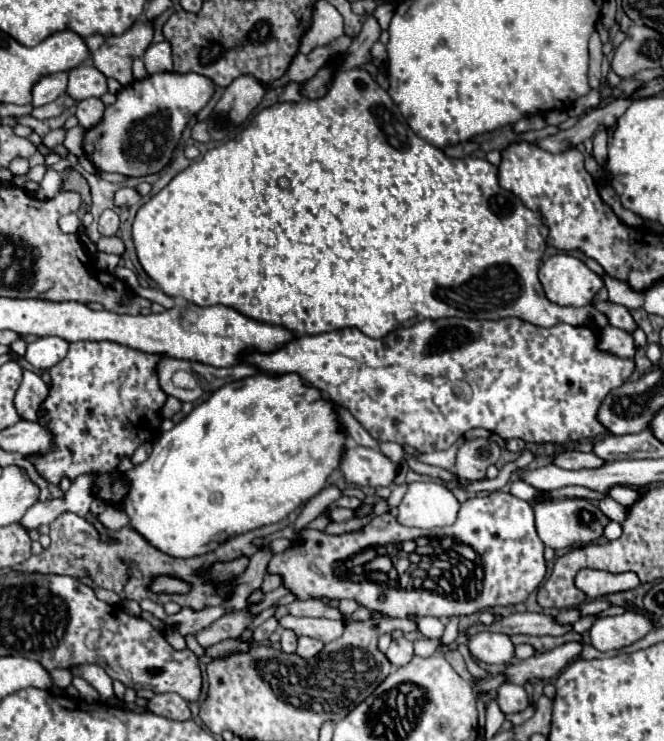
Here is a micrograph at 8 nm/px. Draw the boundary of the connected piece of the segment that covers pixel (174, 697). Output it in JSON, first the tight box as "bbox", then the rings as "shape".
{"bbox":[147,693,191,721],"shape":[[[165,693],[165,695],[155,695],[147,709],[155,715],[167,717],[167,719],[177,719],[177,721],[187,721],[191,719],[191,711],[187,707],[187,701],[181,699],[177,693]]]}

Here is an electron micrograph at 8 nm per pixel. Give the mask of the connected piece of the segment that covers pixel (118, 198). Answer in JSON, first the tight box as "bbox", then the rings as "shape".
{"bbox":[115,187,141,207],"shape":[[[123,187],[123,189],[119,189],[119,191],[115,193],[115,205],[117,205],[117,207],[135,205],[135,203],[139,203],[139,199],[141,199],[141,195],[139,195],[135,189],[131,189],[131,187]]]}

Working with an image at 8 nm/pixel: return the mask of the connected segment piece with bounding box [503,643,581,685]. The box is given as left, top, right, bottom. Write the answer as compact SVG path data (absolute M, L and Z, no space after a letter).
M565 643L547 653L535 653L529 659L513 661L505 667L503 673L507 677L507 683L515 683L515 685L525 685L525 681L531 679L549 681L561 673L567 661L579 657L579 653L581 653L581 643Z

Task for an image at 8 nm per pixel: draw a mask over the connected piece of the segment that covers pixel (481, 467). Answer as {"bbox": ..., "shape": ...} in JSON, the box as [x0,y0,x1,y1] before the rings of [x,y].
{"bbox":[457,439,501,481],"shape":[[[467,439],[457,453],[457,475],[469,481],[483,479],[489,465],[497,463],[501,447],[491,439]]]}

